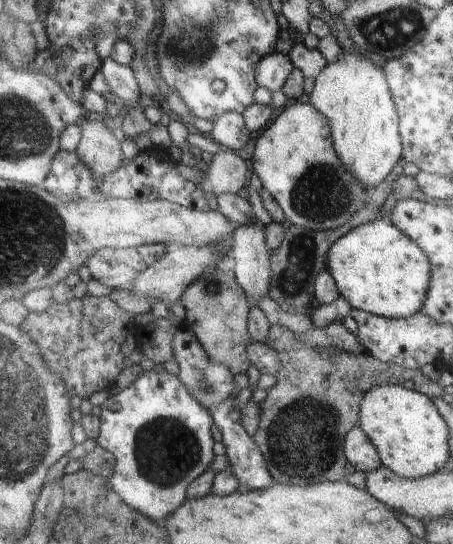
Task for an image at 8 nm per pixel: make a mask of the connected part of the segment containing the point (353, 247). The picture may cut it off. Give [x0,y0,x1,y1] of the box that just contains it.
[329,219,435,319]

